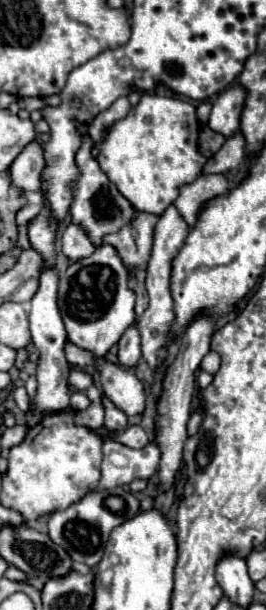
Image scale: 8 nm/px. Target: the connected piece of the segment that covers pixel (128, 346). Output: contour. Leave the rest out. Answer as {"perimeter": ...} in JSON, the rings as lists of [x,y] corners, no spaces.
{"perimeter":[[[130,325],[126,329],[126,333],[122,335],[122,339],[118,341],[118,363],[122,367],[136,367],[138,361],[142,359],[142,353],[140,353],[140,335],[138,335],[138,329],[134,325]]]}

